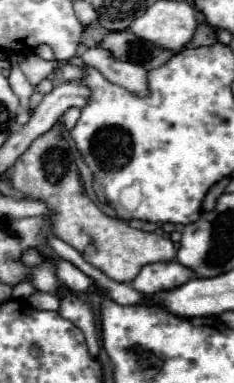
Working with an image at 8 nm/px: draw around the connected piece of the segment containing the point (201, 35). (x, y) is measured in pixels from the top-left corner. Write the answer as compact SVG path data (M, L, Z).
M199 25L193 41L187 45L187 47L199 47L199 45L213 45L217 41L213 29L209 25Z

